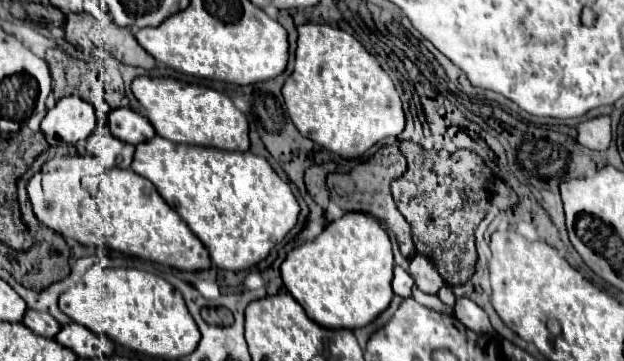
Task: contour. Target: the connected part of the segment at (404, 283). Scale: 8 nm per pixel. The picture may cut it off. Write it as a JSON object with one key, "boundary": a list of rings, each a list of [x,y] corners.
{"boundary":[[[396,265],[396,267],[394,267],[394,281],[392,281],[394,293],[406,299],[406,297],[410,297],[410,289],[412,289],[412,285],[414,285],[414,279],[410,277],[410,273]]]}

